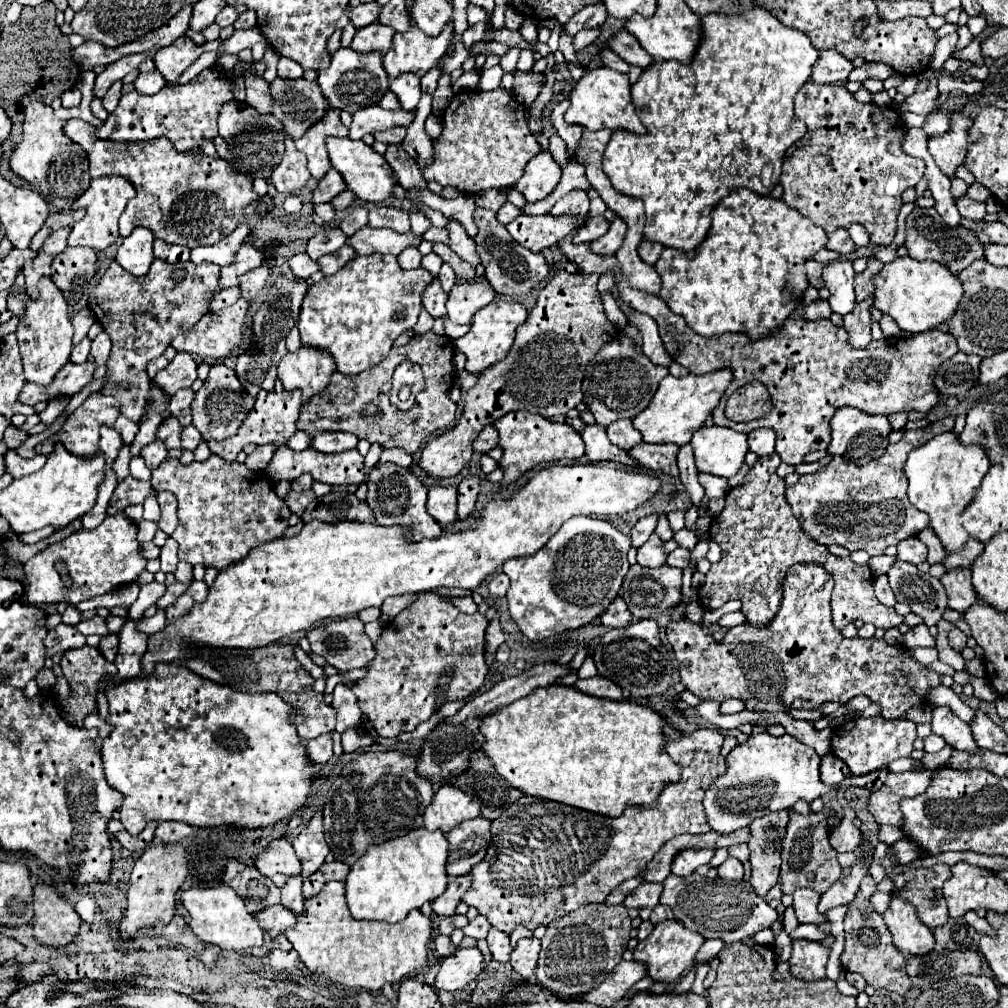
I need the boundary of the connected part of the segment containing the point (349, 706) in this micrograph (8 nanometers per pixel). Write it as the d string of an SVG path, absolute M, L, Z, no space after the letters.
M338 685L338 687L334 689L332 707L338 709L338 723L336 723L336 731L338 731L338 733L344 733L344 731L354 729L354 727L360 725L362 711L360 711L360 707L358 707L356 695L354 695L348 687Z

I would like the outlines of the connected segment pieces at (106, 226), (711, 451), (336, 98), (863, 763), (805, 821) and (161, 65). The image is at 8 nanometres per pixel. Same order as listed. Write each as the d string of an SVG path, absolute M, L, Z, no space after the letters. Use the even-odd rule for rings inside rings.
M100 177L92 179L88 191L74 201L72 211L86 209L86 215L82 221L72 225L68 245L70 247L92 247L94 251L104 251L108 245L112 245L118 239L118 219L126 209L126 203L136 197L132 183L124 181L124 177Z
M702 427L692 435L696 467L700 473L734 477L748 453L748 435L726 427Z
M340 47L332 55L330 67L318 73L316 83L334 109L344 109L348 113L356 113L358 109L376 105L390 87L390 79L382 67L382 57L364 57L362 53L356 53L350 47L348 49ZM370 79L380 79L380 81L370 81Z
M880 715L868 719L850 719L838 725L832 733L832 753L840 757L852 775L866 775L886 767L890 761L898 757L908 757L912 753L912 745L916 741L916 725L908 719L884 721Z
M828 807L822 813L810 813L808 817L790 815L786 825L786 835L782 839L782 867L780 867L780 889L784 895L792 895L798 887L814 889L816 893L826 893L842 875L842 867L836 859L836 851L828 843L830 827L826 823L826 815L832 813Z
M180 37L174 45L164 47L156 53L154 63L156 69L168 79L168 81L176 81L203 52L216 51L221 45L220 38L214 41L207 41L204 45L198 46L192 39L188 37Z

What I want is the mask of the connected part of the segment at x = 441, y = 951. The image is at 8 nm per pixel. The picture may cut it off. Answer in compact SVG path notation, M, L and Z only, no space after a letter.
M438 935L438 937L434 939L434 949L436 949L436 953L438 953L440 957L448 957L448 955L452 955L452 953L456 951L456 947L454 947L452 941L450 941L450 937L446 937L446 935Z

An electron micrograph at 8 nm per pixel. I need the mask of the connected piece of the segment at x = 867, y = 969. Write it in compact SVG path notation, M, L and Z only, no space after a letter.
M878 842L876 845L872 865L862 879L858 895L848 905L848 913L846 913L846 919L844 919L846 947L844 947L844 953L842 953L842 965L844 965L846 971L860 973L866 979L868 985L865 988L865 993L868 996L872 996L875 989L888 989L888 991L894 991L898 995L904 995L912 987L910 981L908 981L904 955L898 953L898 949L894 949L892 935L890 935L882 915L876 913L874 907L870 905L870 897L876 891L876 885L886 877L886 869L882 867L882 859L886 856L888 848L889 846L882 842Z

